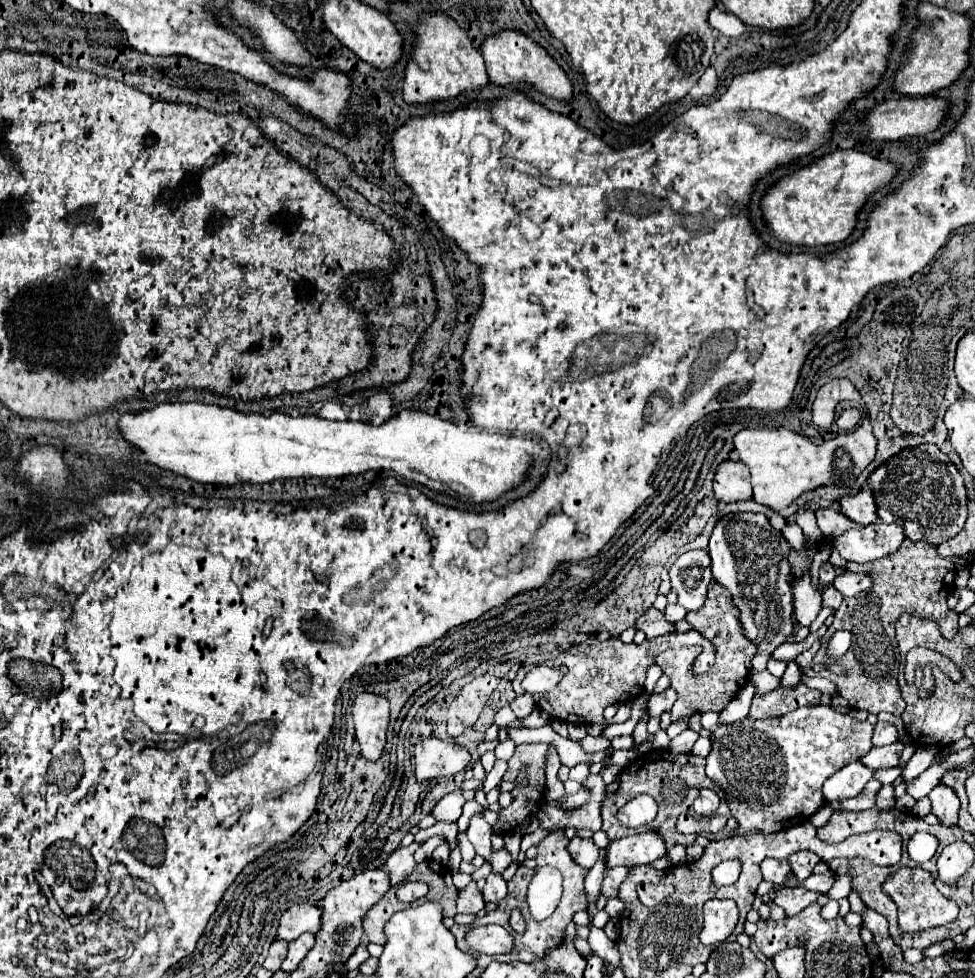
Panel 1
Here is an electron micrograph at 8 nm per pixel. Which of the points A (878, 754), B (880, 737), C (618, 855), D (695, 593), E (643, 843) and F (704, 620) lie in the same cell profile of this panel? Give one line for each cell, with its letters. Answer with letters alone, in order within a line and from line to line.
A
B
C E
D
F

